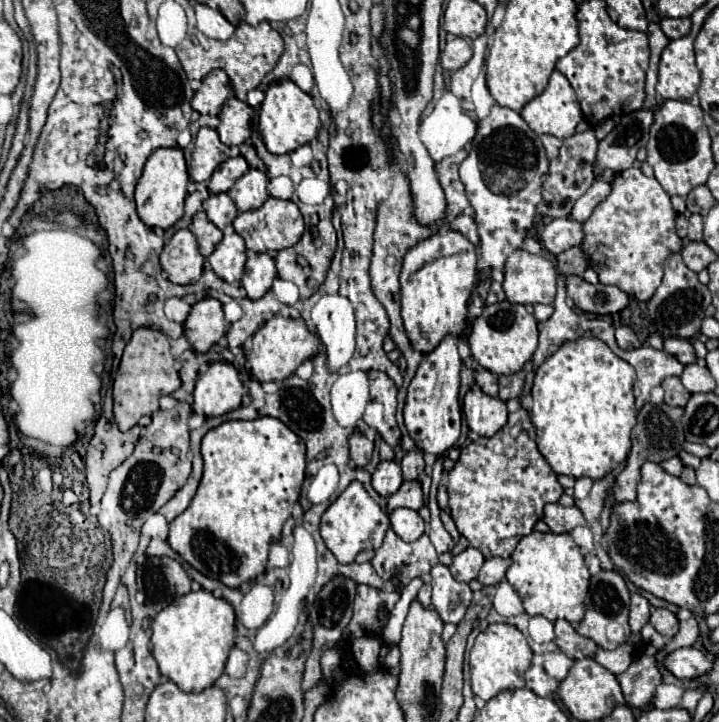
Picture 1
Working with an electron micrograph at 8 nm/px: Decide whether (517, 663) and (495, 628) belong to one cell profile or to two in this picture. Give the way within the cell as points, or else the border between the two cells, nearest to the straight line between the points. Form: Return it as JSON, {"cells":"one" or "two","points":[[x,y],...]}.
{"cells":"one","points":[[515,643]]}

